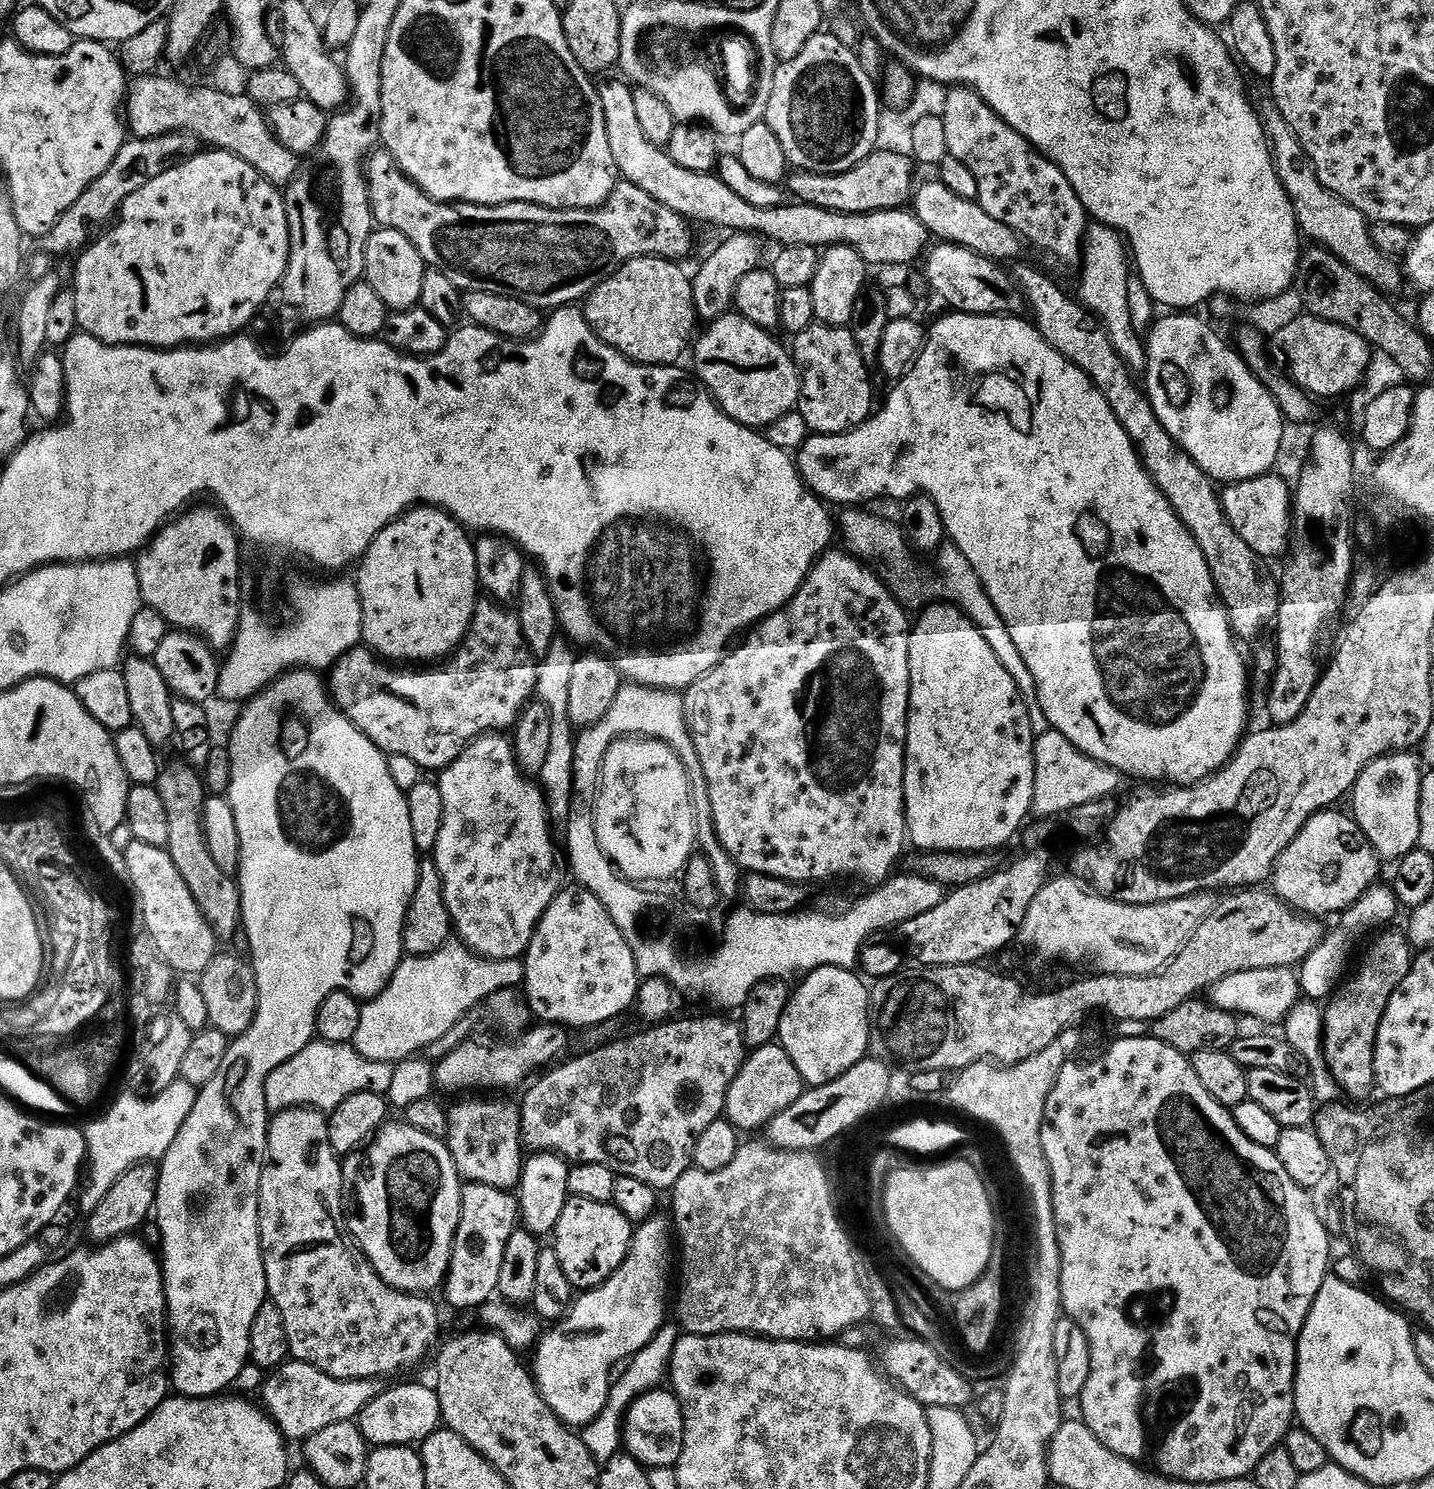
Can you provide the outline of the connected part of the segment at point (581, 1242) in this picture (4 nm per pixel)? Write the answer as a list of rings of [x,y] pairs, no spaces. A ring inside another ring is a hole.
[[[577,1196],[569,1198],[562,1210],[562,1218],[558,1218],[554,1247],[573,1289],[587,1290],[607,1282],[618,1266],[622,1266],[632,1245],[633,1231],[634,1226],[611,1202],[603,1204]]]

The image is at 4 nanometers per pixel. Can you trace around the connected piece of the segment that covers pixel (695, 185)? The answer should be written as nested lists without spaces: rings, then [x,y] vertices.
[[[625,81],[622,82],[608,82],[598,90],[617,173],[625,183],[645,191],[655,201],[668,206],[683,218],[720,226],[728,229],[728,232],[751,232],[766,240],[774,240],[781,247],[814,247],[820,250],[844,243],[855,249],[865,264],[872,268],[910,264],[927,251],[931,233],[909,209],[892,208],[890,211],[844,215],[799,202],[760,209],[745,202],[716,174],[683,169],[663,147],[646,138],[639,125],[638,114],[635,113],[633,89],[630,86],[628,88]]]

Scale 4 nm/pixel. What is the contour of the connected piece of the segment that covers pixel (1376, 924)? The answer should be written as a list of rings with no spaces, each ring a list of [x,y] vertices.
[[[1373,886],[1357,904],[1353,904],[1347,912],[1343,913],[1339,917],[1340,928],[1334,929],[1333,932],[1331,929],[1325,935],[1324,941],[1305,958],[1303,964],[1299,965],[1300,980],[1298,976],[1298,988],[1309,1001],[1324,1002],[1335,993],[1338,981],[1345,975],[1344,967],[1347,966],[1348,959],[1352,956],[1352,947],[1356,944],[1356,936],[1370,931],[1371,928],[1380,930],[1391,925],[1388,923],[1395,918],[1396,908],[1398,909],[1396,893],[1392,891],[1391,887],[1380,887]]]

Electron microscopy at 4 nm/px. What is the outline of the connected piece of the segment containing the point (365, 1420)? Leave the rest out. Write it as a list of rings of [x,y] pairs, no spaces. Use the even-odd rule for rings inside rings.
[[[400,1384],[397,1388],[385,1387],[378,1398],[370,1401],[358,1417],[358,1423],[369,1445],[416,1446],[441,1427],[440,1403],[435,1387],[424,1384]]]

